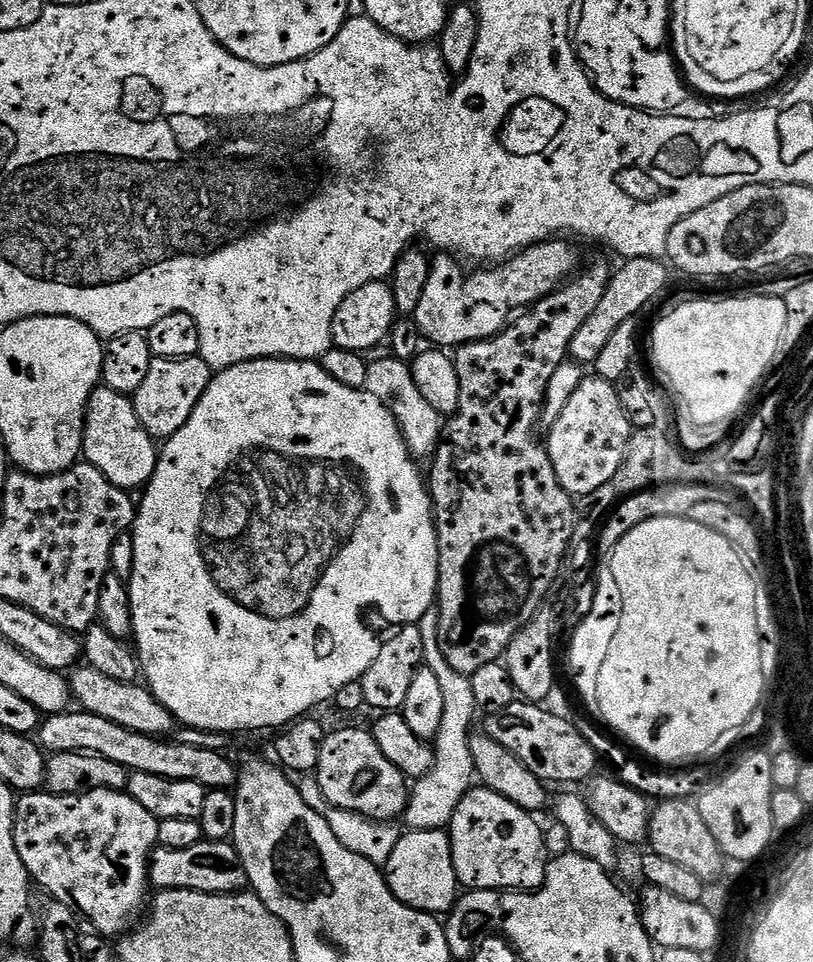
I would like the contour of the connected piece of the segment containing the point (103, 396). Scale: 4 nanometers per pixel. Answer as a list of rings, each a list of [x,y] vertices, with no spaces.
[[[103,386],[92,391],[84,413],[83,459],[92,464],[114,486],[125,490],[143,489],[151,480],[158,459],[158,444],[138,422],[135,403],[129,397]]]

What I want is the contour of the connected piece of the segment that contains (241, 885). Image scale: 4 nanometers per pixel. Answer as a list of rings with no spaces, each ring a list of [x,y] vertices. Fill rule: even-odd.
[[[203,839],[198,846],[189,846],[186,850],[170,850],[155,847],[148,861],[148,878],[151,887],[156,890],[177,888],[178,890],[194,890],[195,892],[243,892],[249,887],[248,875],[242,866],[235,847],[225,841]]]

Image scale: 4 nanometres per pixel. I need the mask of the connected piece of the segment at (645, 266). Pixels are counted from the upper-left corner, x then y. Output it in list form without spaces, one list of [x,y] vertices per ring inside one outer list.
[[[634,258],[625,259],[621,264],[624,265],[613,271],[606,292],[598,301],[598,306],[591,311],[590,318],[586,318],[582,326],[578,326],[578,334],[574,334],[568,347],[568,356],[581,366],[595,365],[598,354],[602,354],[602,346],[606,346],[610,334],[614,334],[614,330],[618,330],[622,322],[636,320],[639,312],[663,290],[664,283],[668,280],[669,269],[667,267],[664,269],[660,260]]]

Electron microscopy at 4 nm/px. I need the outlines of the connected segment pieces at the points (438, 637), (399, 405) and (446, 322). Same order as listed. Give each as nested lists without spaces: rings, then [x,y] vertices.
[[[436,610],[427,612],[418,627],[422,634],[424,665],[434,670],[442,689],[442,726],[434,738],[436,763],[429,775],[421,776],[415,781],[408,797],[406,820],[412,823],[409,825],[414,826],[415,830],[447,829],[454,818],[454,810],[458,810],[458,802],[469,791],[473,783],[471,780],[474,780],[468,738],[473,727],[472,719],[478,716],[478,709],[474,702],[472,677],[460,675],[444,652],[441,613]]]
[[[391,354],[385,356],[385,360],[373,359],[369,363],[366,370],[366,391],[392,415],[394,422],[400,428],[409,454],[417,461],[423,462],[424,459],[427,461],[435,453],[442,439],[442,413],[434,410],[434,406],[430,406],[426,398],[422,398],[422,390],[418,390],[414,382],[411,367]]]
[[[553,238],[485,271],[488,272],[485,276],[467,276],[453,257],[447,254],[437,255],[437,260],[431,261],[426,290],[422,290],[422,302],[418,302],[414,317],[416,325],[420,328],[421,337],[425,341],[433,340],[436,343],[433,345],[441,349],[452,350],[461,344],[469,344],[475,340],[485,340],[490,336],[495,336],[504,329],[505,324],[509,323],[508,308],[523,310],[528,305],[538,302],[543,296],[555,292],[561,284],[565,283],[566,277],[573,271],[572,263],[576,260],[576,252],[570,245],[564,243],[568,242]]]

